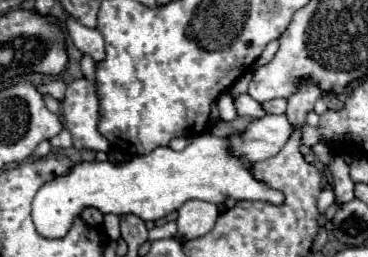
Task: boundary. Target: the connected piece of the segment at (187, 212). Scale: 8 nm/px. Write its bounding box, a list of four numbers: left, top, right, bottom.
[178,200,218,240]

